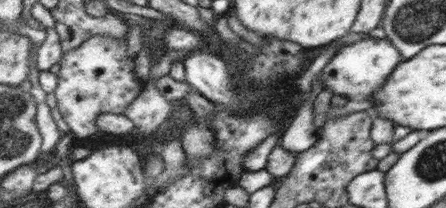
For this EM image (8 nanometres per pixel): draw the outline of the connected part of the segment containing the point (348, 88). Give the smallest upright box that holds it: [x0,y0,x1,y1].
[319,37,401,100]

